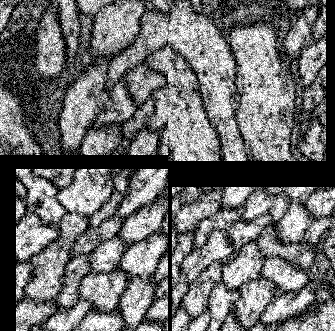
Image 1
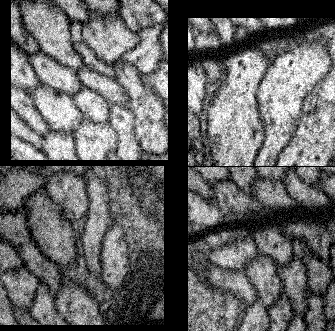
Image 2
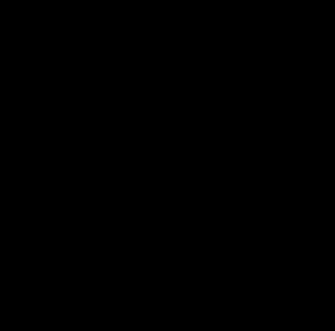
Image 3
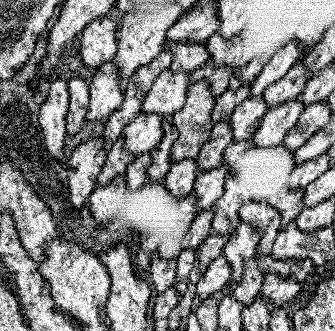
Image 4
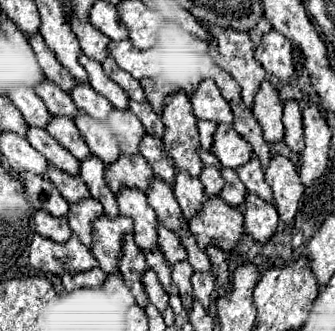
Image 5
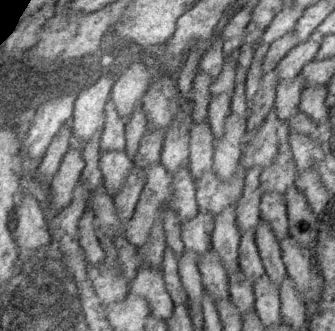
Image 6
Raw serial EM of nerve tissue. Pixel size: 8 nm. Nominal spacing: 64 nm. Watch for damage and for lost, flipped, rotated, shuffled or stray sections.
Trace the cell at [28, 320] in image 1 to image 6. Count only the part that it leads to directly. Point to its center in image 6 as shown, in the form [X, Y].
[174, 149]

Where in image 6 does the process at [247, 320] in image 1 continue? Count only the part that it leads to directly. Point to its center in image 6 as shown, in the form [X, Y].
[320, 69]

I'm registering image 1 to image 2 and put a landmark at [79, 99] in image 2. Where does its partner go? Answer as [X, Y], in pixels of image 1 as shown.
[110, 257]

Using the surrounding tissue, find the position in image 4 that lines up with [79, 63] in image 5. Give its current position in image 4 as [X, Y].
[291, 59]

